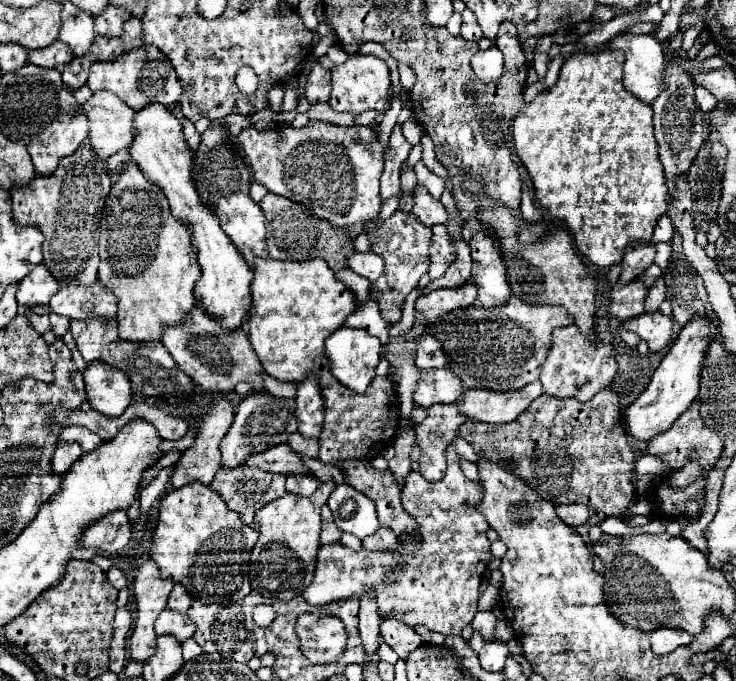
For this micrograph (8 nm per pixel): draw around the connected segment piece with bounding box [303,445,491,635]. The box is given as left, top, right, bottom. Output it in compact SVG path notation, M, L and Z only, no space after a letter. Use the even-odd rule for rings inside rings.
M455 445L447 447L447 473L441 481L427 481L421 473L411 471L401 489L403 509L415 517L419 525L419 535L407 533L407 537L397 539L397 547L393 551L353 551L341 543L323 545L317 553L317 567L311 585L303 591L303 597L311 605L327 605L341 599L363 597L363 593L375 593L375 603L379 605L381 619L397 619L407 625L425 625L429 631L437 631L443 635L461 635L461 629L469 625L477 613L479 585L491 561L489 539L487 539L487 521L475 509L475 503L481 499L481 485L469 481L461 467Z

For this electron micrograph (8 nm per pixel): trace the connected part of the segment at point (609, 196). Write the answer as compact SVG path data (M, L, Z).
M579 51L579 53L573 53L569 59L565 59L563 67L561 67L561 75L559 75L559 81L555 87L551 89L545 89L541 91L531 103L527 103L527 107L521 111L519 117L513 119L513 139L515 139L515 149L517 149L517 155L521 159L521 163L527 167L531 179L533 179L533 185L535 185L535 197L537 201L541 203L541 207L545 207L553 217L561 219L573 239L575 239L575 245L577 249L595 265L599 267L611 267L616 265L623 259L623 253L625 249L635 243L635 241L651 241L653 237L653 227L657 223L657 219L661 215L665 215L667 211L667 185L665 185L665 173L663 173L663 165L659 161L659 155L657 155L657 141L653 137L653 109L639 101L633 93L629 93L625 87L623 87L623 53L621 51L599 51L599 53L585 53L585 51Z

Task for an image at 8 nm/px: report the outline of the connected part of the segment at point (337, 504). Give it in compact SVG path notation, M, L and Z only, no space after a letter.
M347 483L335 487L335 491L329 495L327 505L333 511L335 525L341 531L353 533L355 537L363 539L379 529L373 501Z

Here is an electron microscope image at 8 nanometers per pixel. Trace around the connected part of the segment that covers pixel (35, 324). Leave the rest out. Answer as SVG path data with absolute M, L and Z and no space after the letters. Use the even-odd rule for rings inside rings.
M27 315L29 317L29 321L31 321L31 327L39 333L39 335L45 335L47 331L51 331L51 323L49 323L49 317L47 315L43 315L43 317L39 317L39 315Z

